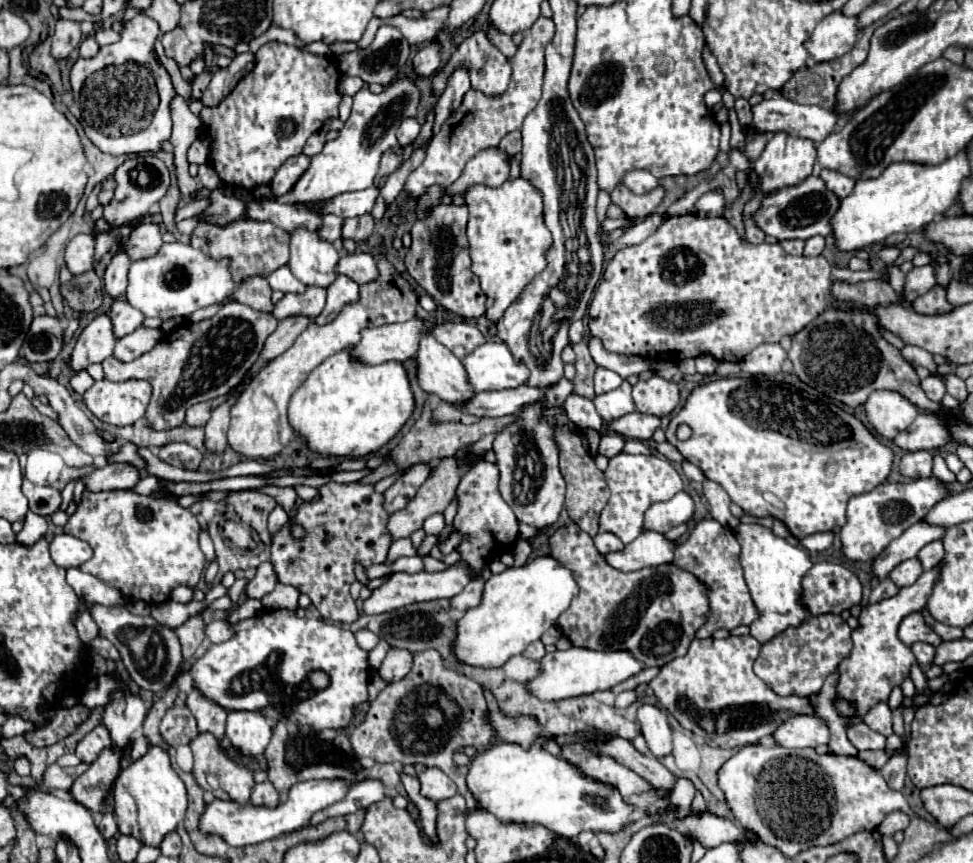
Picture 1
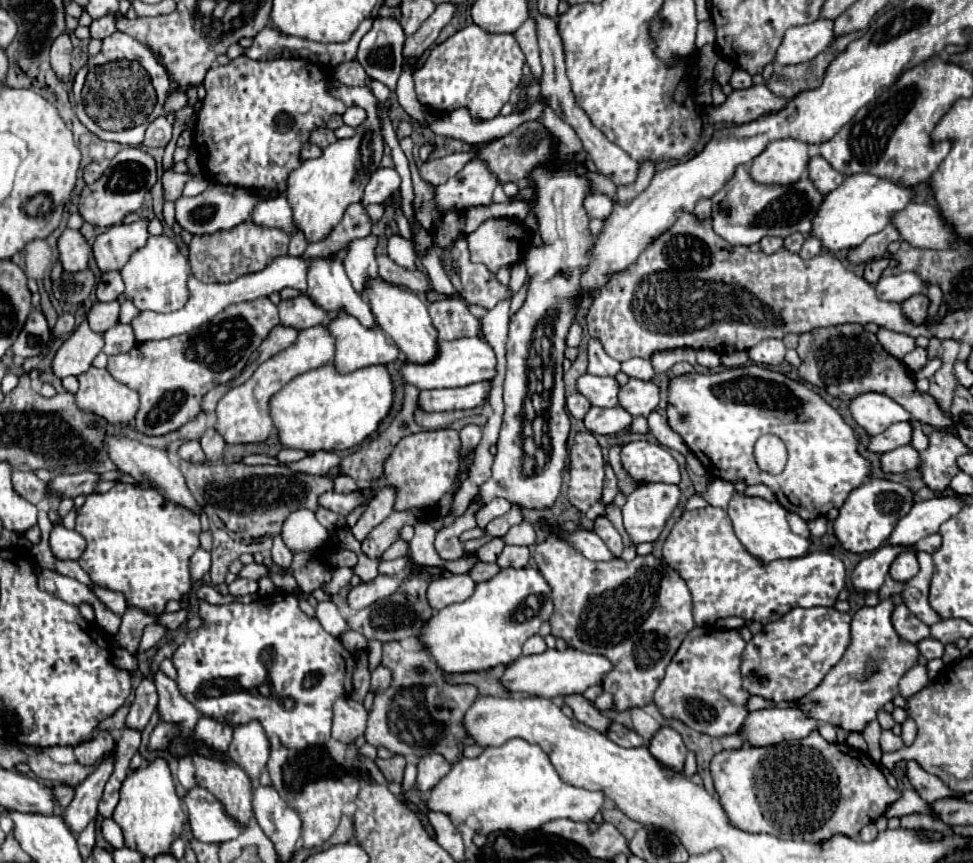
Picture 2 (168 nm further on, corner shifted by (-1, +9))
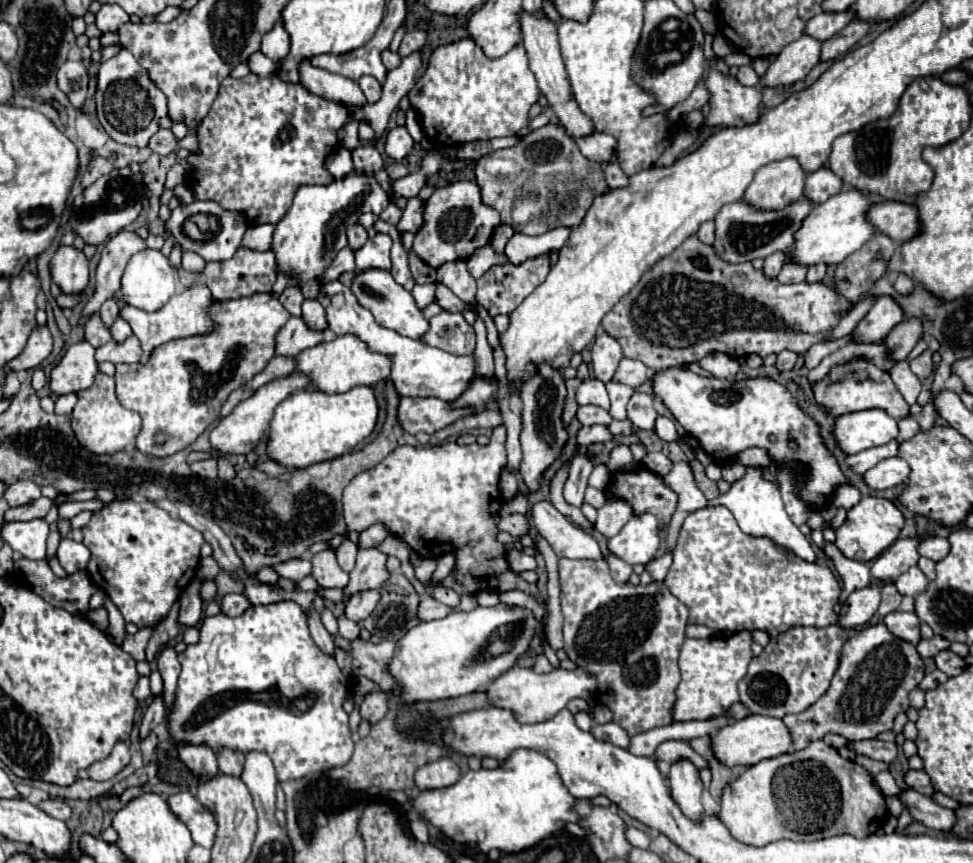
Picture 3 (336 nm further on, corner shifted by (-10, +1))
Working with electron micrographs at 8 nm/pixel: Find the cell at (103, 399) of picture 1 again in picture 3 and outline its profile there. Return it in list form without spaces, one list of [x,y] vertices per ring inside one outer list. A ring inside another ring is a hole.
[[[98,372],[98,378],[94,386],[78,392],[78,404],[72,410],[72,426],[74,432],[78,434],[78,440],[82,446],[86,446],[94,454],[114,454],[118,450],[124,450],[134,444],[142,420],[138,412],[132,412],[124,408],[116,394],[114,394],[114,378]]]

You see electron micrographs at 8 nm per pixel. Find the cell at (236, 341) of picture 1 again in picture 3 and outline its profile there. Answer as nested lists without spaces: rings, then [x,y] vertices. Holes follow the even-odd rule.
[[[252,294],[252,296],[246,296],[246,298],[238,298],[238,300],[226,300],[226,302],[214,302],[214,318],[218,318],[218,330],[206,338],[184,338],[182,342],[168,342],[166,346],[158,346],[158,350],[154,350],[154,354],[150,356],[150,360],[146,364],[118,364],[116,366],[116,396],[118,400],[122,402],[122,406],[130,408],[130,410],[136,410],[140,416],[142,416],[142,430],[136,438],[136,448],[142,450],[144,454],[150,454],[150,456],[156,456],[156,458],[164,458],[164,456],[170,456],[178,450],[184,450],[188,444],[192,444],[210,424],[214,424],[220,416],[220,408],[224,404],[224,400],[228,398],[228,394],[240,386],[244,386],[248,380],[252,380],[254,374],[258,374],[266,362],[274,356],[274,348],[276,348],[276,336],[278,332],[284,328],[284,324],[288,322],[290,314],[284,310],[284,306],[278,302],[278,298],[274,294]]]

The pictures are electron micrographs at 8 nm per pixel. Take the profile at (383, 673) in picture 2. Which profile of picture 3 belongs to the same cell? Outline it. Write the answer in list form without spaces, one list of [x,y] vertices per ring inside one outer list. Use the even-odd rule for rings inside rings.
[[[376,690],[376,692],[372,692],[372,694],[366,694],[366,698],[364,698],[364,702],[362,702],[362,708],[360,708],[362,718],[370,720],[370,724],[378,722],[380,718],[386,716],[386,712],[388,712],[388,702],[390,702],[390,698],[388,698],[388,694],[382,692],[382,690]]]

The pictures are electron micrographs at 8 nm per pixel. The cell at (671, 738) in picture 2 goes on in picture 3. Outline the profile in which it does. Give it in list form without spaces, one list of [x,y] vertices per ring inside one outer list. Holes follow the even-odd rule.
[[[676,760],[670,768],[668,782],[672,798],[688,818],[698,818],[698,814],[704,814],[704,808],[700,804],[702,780],[698,776],[698,768],[690,760]]]

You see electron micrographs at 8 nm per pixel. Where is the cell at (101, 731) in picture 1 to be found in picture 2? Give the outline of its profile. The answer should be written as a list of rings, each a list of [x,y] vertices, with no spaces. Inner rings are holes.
[[[99,730],[91,742],[85,742],[85,744],[81,744],[81,746],[75,748],[75,758],[83,766],[93,766],[107,752],[111,752],[113,748],[115,748],[113,736],[109,732],[105,732],[105,730]]]

